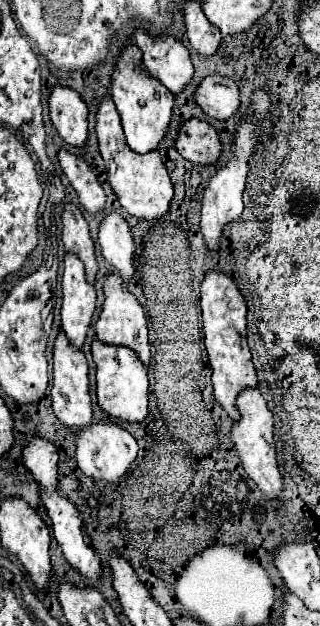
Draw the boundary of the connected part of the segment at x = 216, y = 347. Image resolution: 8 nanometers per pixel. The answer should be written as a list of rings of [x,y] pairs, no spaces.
[[[208,273],[202,281],[200,289],[202,303],[202,323],[204,323],[204,343],[212,367],[212,385],[214,397],[224,407],[224,411],[232,417],[234,423],[240,421],[240,411],[236,407],[236,399],[246,389],[258,387],[258,375],[252,365],[252,353],[246,337],[246,303],[234,281],[222,273]]]

